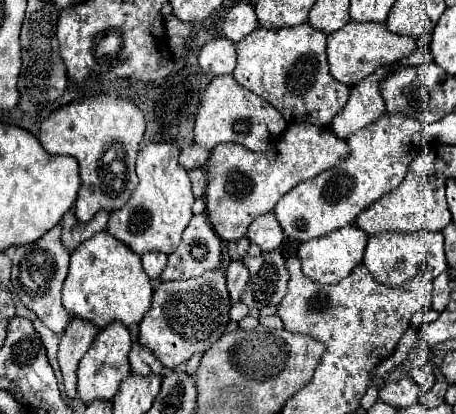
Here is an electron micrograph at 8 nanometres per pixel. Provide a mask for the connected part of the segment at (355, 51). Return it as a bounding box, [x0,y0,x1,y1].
[326,21,416,87]

